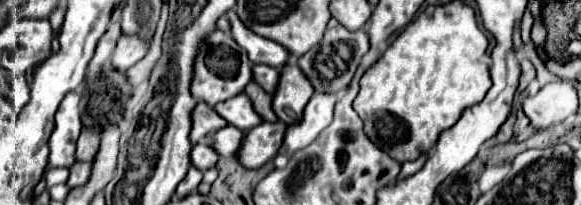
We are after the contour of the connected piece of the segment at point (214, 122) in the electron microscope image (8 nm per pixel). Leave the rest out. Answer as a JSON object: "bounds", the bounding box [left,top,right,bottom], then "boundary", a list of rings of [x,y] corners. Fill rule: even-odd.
{"bounds":[189,102,227,144],"boundary":[[[197,102],[193,112],[191,112],[191,120],[193,120],[193,128],[189,134],[191,144],[197,144],[201,138],[205,138],[207,134],[219,130],[219,126],[227,124],[223,122],[223,118],[219,118],[219,114],[215,114],[215,110],[211,106],[207,106],[205,102]]]}

